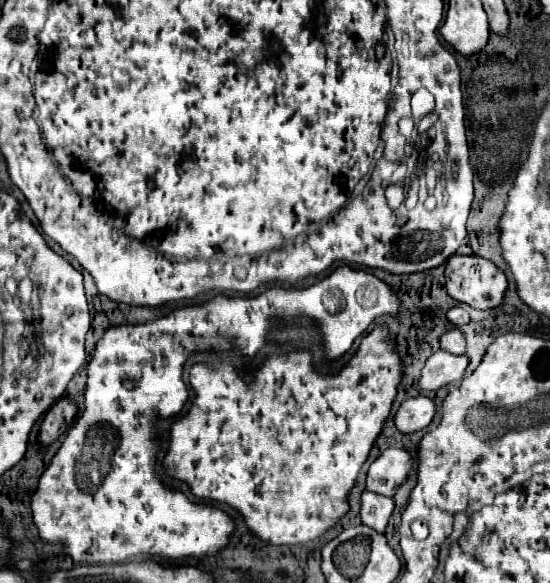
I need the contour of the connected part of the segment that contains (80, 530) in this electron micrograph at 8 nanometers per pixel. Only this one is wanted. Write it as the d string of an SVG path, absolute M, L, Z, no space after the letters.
M340 265L328 277L304 289L272 287L254 297L216 295L204 303L180 307L156 321L110 327L96 343L96 353L88 363L84 411L70 427L62 447L52 457L50 465L40 477L36 493L32 495L34 523L38 533L50 543L66 545L66 553L74 559L74 563L122 563L144 553L166 559L218 553L234 531L232 519L220 509L202 503L196 505L180 493L164 487L154 473L158 449L158 441L154 439L154 421L180 413L182 405L186 403L188 389L182 383L182 365L186 357L208 347L228 349L232 347L234 339L236 347L240 347L244 355L254 357L264 345L264 335L270 329L272 317L278 315L288 319L292 315L308 315L314 317L322 329L326 359L338 359L352 347L356 337L360 337L372 325L376 317L396 317L398 309L400 301L384 281L366 271Z

